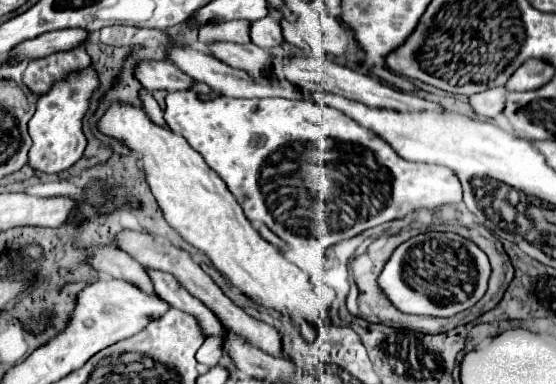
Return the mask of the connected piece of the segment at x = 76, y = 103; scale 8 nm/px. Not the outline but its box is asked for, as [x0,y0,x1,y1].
[28,67,98,173]

